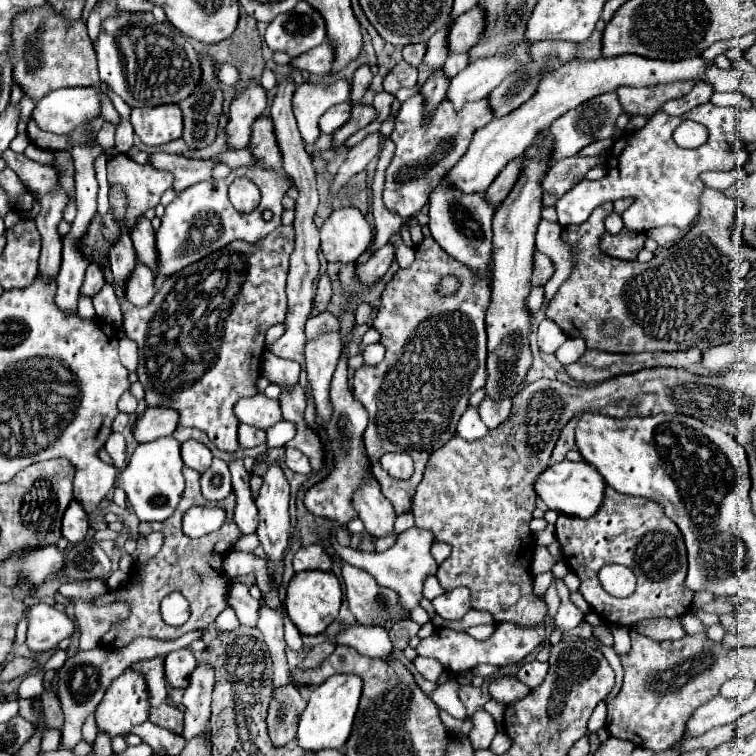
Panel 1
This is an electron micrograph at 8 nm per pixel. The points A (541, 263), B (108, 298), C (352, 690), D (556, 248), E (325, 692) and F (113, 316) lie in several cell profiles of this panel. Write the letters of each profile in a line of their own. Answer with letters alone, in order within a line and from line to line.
A
B F
C E
D

